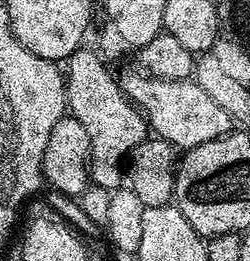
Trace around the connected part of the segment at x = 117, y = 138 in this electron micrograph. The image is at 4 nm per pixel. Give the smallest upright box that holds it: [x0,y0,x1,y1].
[65,46,148,190]

